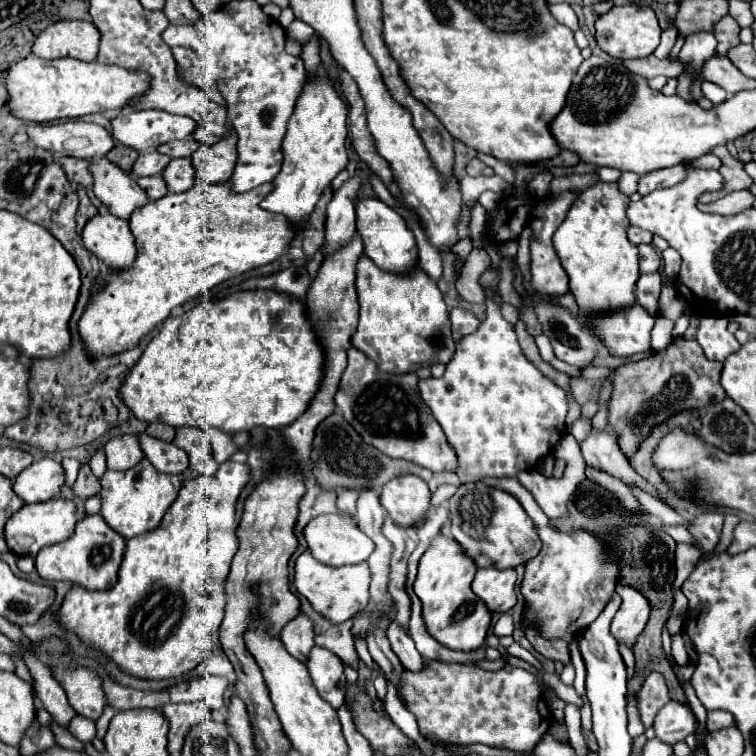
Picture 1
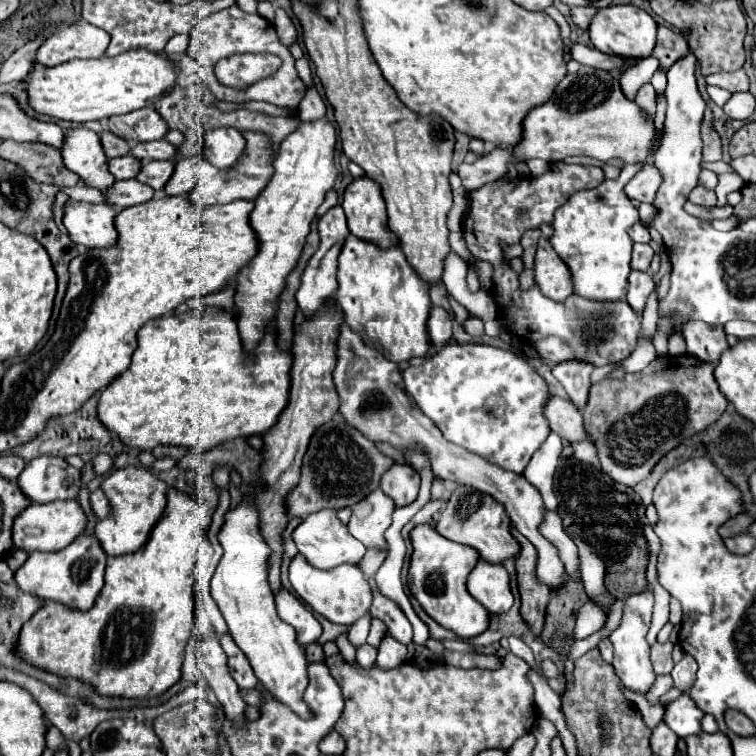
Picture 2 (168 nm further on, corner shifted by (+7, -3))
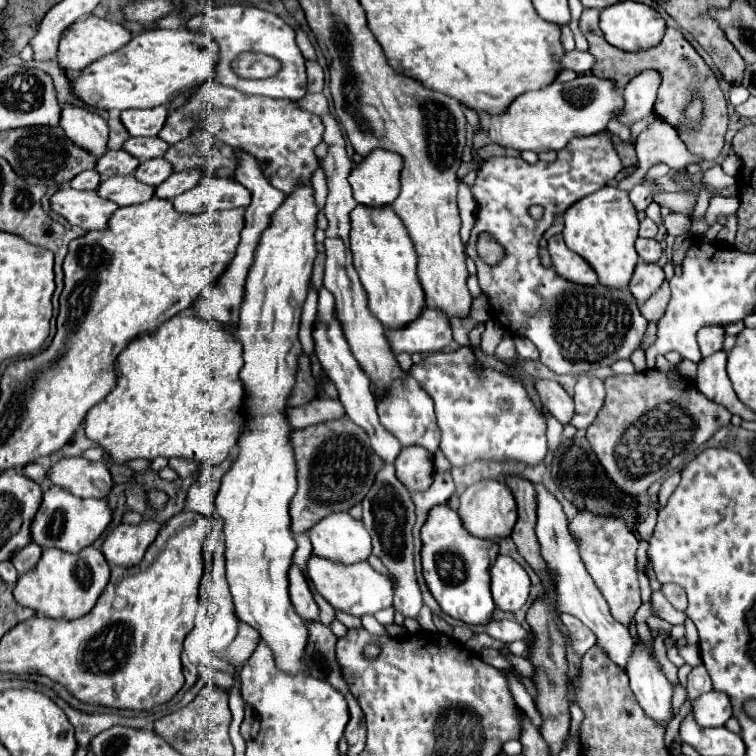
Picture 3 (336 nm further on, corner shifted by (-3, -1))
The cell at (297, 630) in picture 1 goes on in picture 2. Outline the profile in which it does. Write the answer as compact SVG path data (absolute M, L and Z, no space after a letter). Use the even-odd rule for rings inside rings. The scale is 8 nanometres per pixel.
M282 589L276 595L276 609L280 619L296 629L296 635L298 635L296 639L300 647L306 649L310 643L318 641L318 637L322 635L322 625L316 621L316 617L286 589Z

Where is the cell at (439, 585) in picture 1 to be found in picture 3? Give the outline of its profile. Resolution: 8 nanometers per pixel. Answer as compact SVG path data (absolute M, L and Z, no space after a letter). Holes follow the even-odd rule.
M438 505L436 509L432 509L432 513L428 513L428 519L422 527L422 567L424 567L422 573L430 593L434 595L434 599L438 601L438 605L446 615L464 621L468 625L484 625L492 619L494 601L490 595L490 567L492 561L496 561L496 557L498 557L498 543L472 537L464 529L460 515L448 505Z

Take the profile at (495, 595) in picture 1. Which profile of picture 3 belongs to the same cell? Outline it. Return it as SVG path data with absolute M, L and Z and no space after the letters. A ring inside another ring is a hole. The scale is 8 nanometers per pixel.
M498 555L490 569L492 575L492 597L498 609L518 611L530 593L530 579L526 571L508 555Z

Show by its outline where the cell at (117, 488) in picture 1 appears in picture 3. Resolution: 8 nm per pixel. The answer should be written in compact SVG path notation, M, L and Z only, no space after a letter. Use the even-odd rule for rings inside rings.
M142 521L140 525L120 525L104 541L102 553L110 565L134 567L142 561L144 551L156 539L160 525L152 521Z

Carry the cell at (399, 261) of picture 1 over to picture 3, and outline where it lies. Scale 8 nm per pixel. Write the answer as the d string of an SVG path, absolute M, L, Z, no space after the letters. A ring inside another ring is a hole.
M376 149L376 151L368 153L362 163L354 165L354 169L348 177L356 201L364 203L368 207L382 207L382 205L392 203L400 193L400 169L402 169L402 165L404 165L404 161L398 153L392 153L386 149Z

